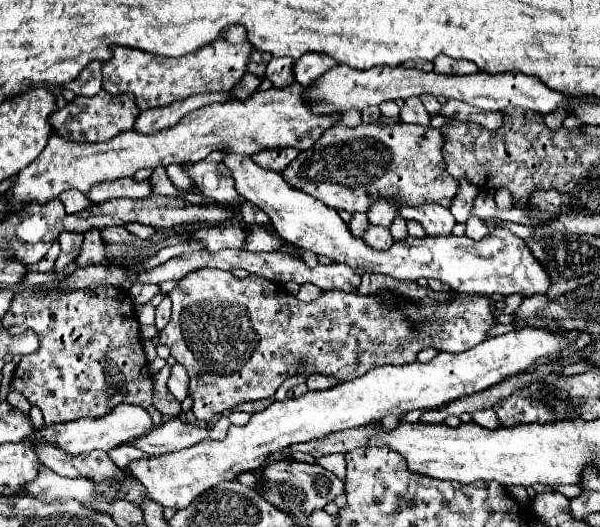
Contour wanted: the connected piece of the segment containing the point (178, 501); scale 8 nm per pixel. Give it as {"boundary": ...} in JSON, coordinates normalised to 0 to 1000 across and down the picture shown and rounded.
{"boundary":[[[870,624],[870,628],[850,628],[840,636],[830,636],[823,643],[807,643],[803,651],[790,655],[787,662],[773,666],[773,670],[730,670],[717,689],[677,689],[677,693],[637,693],[637,696],[623,696],[617,700],[610,712],[593,715],[587,723],[567,727],[553,738],[540,738],[540,742],[513,742],[510,750],[497,753],[497,757],[473,757],[473,761],[460,761],[453,765],[447,776],[440,776],[437,784],[423,784],[420,795],[407,806],[407,810],[393,810],[387,806],[377,822],[377,829],[370,837],[333,837],[317,852],[303,852],[293,860],[280,860],[280,863],[263,863],[263,867],[247,867],[247,871],[227,871],[223,879],[217,879],[213,886],[203,886],[207,901],[220,901],[223,909],[230,909],[230,917],[240,917],[240,932],[243,943],[270,962],[283,962],[290,970],[313,962],[333,935],[340,935],[350,924],[367,920],[370,913],[387,913],[393,909],[393,901],[407,898],[407,894],[433,894],[437,882],[443,879],[443,867],[453,856],[470,856],[480,852],[493,841],[510,841],[520,833],[533,833],[547,822],[557,818],[573,818],[573,814],[590,814],[600,810],[620,795],[633,799],[643,787],[653,784],[680,784],[680,780],[693,780],[693,776],[723,776],[733,772],[740,765],[760,761],[773,750],[787,750],[797,742],[807,742],[810,734],[820,734],[827,727],[833,727],[840,715],[857,712],[883,693],[893,689],[897,677],[907,674],[920,674],[937,666],[950,647],[957,647],[960,639],[967,639],[967,632],[917,632],[907,624]]]}

